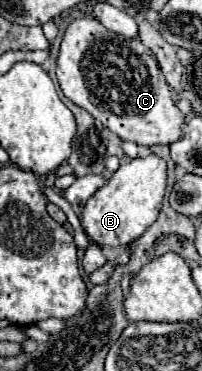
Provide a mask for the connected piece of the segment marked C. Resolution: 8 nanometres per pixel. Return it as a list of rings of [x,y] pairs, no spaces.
[[[80,17],[72,21],[64,33],[60,55],[58,55],[58,83],[62,93],[78,107],[86,109],[96,121],[100,121],[106,129],[116,133],[120,139],[132,141],[136,145],[152,147],[152,145],[170,145],[182,139],[182,127],[186,123],[186,115],[176,107],[170,87],[164,81],[164,75],[158,67],[152,51],[142,45],[140,39],[126,39],[118,33],[108,31],[94,17]]]

